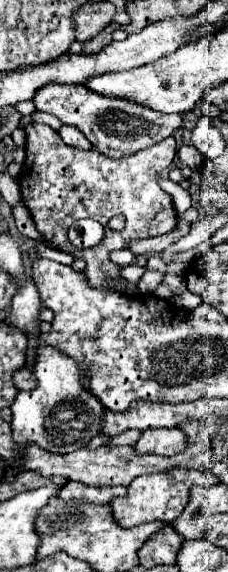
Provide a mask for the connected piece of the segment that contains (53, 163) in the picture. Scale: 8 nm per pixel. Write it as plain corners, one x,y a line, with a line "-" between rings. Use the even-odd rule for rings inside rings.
31,123
25,127
25,133
25,163
21,169
19,187
23,203
29,209
37,231
55,249
67,251
77,259
87,261
87,283
93,289
113,289
109,281
121,281
123,277
121,265
115,265
109,259
109,253
127,249
131,241
169,233
169,229
175,225
177,215
173,209
173,199
159,185
161,175
175,159
175,139
165,137
147,149
125,155
121,159
111,159
95,147
85,151
65,145
59,133
49,125
-
117,215
125,217
123,231
113,231
109,227
109,219
-
83,217
97,219
105,227
105,237
99,247
77,249
69,245
67,229
73,221

